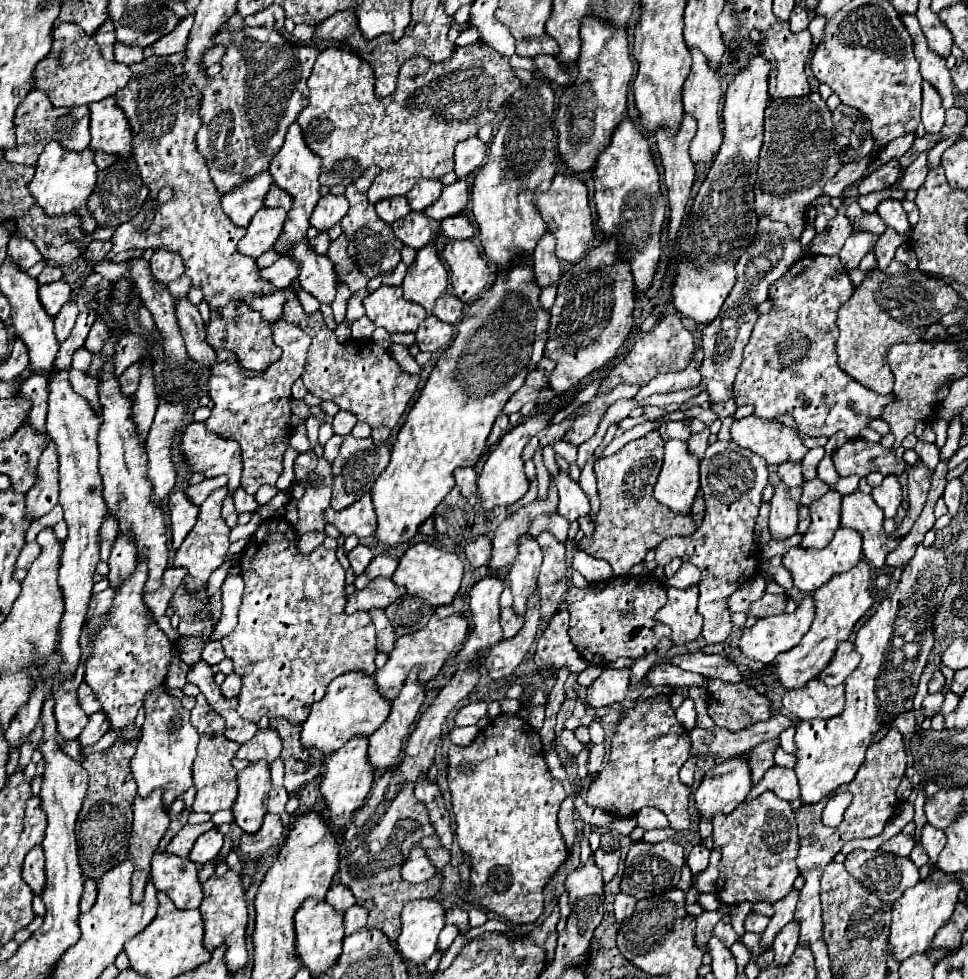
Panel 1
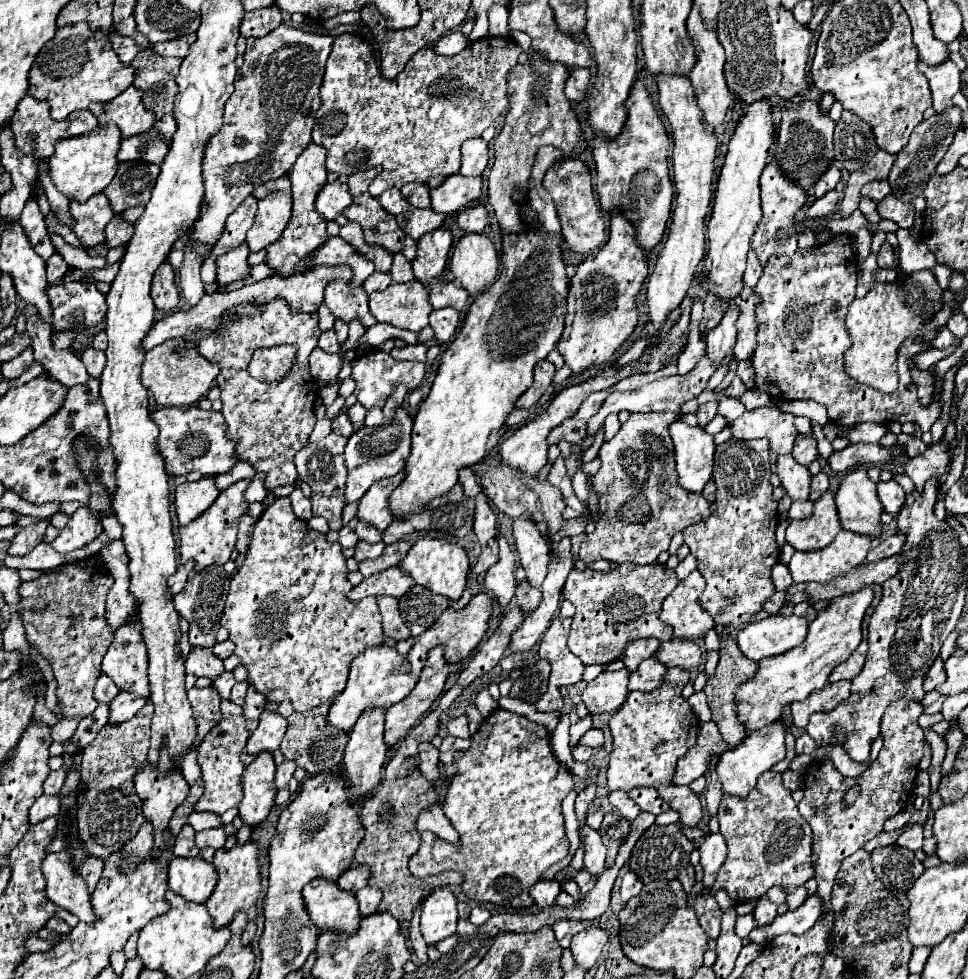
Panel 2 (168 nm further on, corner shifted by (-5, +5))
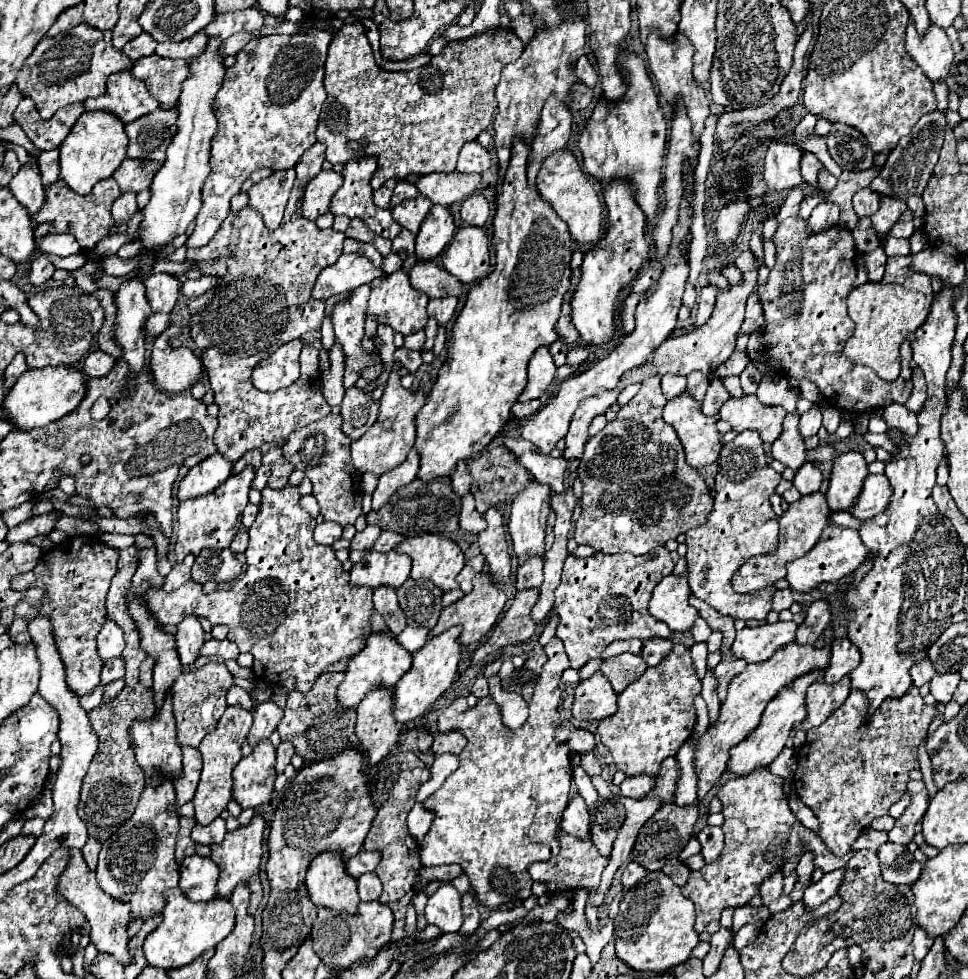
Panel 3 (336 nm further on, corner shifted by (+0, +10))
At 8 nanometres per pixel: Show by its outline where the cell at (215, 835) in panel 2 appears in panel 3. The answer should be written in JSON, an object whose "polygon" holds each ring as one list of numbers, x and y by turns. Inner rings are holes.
{"polygon":[[216,817,210,825,194,825,192,829,192,839,194,843,200,843,200,845,214,845,214,843,222,843,226,835,226,825,224,825,224,819,222,817]]}

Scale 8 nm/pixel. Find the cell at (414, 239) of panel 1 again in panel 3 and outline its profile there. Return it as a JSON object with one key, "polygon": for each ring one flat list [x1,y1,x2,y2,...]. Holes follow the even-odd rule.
{"polygon":[[418,195,416,199,406,199,406,201,398,203,392,209,392,215,394,215,396,223,400,223,404,229,408,229,410,233,416,235,422,221,430,213,430,209,432,209,432,203,424,195]]}

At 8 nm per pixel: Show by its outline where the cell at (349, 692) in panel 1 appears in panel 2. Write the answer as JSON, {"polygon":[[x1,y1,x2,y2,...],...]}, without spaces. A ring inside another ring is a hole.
{"polygon":[[385,644,371,646,371,648,367,648,363,654,359,654,353,660,347,686,335,698,335,702,331,704,327,722,333,724,335,728,347,728,347,730,351,730,353,724,355,724,355,720,359,718,359,714,367,706,383,706,383,708,393,706,395,702,403,700,415,688,417,680,419,680,419,676,411,674,411,668,407,666,407,660,395,648,389,648]]}

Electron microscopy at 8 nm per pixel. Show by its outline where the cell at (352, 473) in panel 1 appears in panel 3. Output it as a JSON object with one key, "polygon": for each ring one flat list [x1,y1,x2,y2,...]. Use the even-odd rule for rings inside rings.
{"polygon":[[390,373,388,383,384,387,384,395,380,399,380,411,378,411,378,419,374,423,374,427,370,427,370,431,366,431,360,439,352,441,350,451,352,451,352,461,358,473,374,473,374,475,382,475,382,471,390,471,394,467,398,467,398,463,402,463,406,459,406,455,410,453,414,439,416,439,416,429,414,429,414,417,416,413,422,409,422,405,426,403,426,395,418,393,418,391,408,391,400,385,400,377,398,373]]}

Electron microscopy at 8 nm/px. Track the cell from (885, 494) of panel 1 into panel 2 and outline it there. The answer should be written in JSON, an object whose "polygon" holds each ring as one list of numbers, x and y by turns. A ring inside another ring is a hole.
{"polygon":[[895,480,879,482,877,484,877,494,879,494,879,500,883,504,883,510,889,512,889,514,897,514,899,508,903,506,905,492,903,492,903,488]]}

